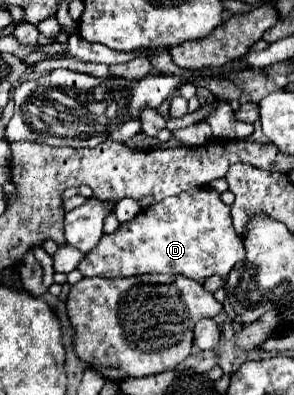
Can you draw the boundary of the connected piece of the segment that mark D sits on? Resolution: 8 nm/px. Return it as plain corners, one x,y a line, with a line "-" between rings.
193,187
181,195
141,209
133,221
121,225
111,235
103,235
97,247
83,257
77,269
85,277
179,273
201,283
211,275
227,277
229,269
243,259
243,239
233,227
229,207
221,201
215,189

